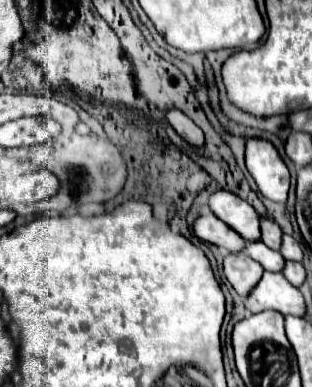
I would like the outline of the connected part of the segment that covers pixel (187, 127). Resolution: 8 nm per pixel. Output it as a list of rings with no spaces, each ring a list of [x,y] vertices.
[[[177,108],[167,110],[165,112],[165,120],[175,128],[175,132],[183,140],[187,140],[193,146],[201,146],[201,142],[203,142],[203,130],[189,116],[185,116],[181,110],[177,110]]]

